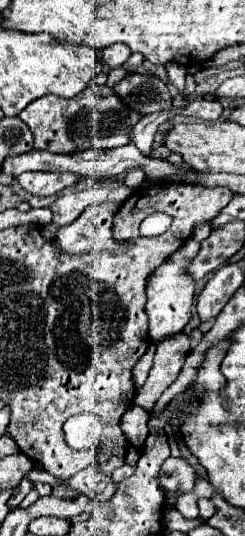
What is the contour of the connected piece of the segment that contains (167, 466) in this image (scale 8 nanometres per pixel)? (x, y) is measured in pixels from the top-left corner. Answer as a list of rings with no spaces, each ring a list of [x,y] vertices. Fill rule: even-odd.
[[[168,457],[162,465],[160,471],[160,485],[168,491],[168,493],[188,493],[194,489],[196,483],[196,471],[184,461],[184,459],[174,459]]]

